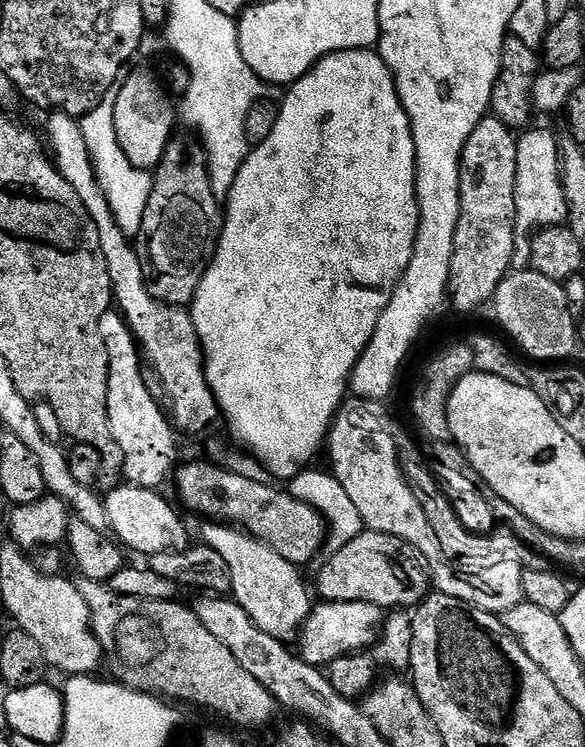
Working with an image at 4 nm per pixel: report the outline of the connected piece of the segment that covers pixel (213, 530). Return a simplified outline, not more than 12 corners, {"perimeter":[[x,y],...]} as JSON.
{"perimeter":[[233,525],[203,543],[230,566],[231,599],[291,641],[314,607],[301,569]]}

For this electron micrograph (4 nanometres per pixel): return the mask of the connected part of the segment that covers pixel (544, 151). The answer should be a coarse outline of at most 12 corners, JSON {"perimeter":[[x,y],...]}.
{"perimeter":[[558,140],[518,146],[516,246],[568,218]]}

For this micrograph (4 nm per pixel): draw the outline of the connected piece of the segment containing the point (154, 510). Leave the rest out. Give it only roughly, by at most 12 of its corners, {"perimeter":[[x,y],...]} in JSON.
{"perimeter":[[159,491],[103,497],[111,535],[144,558],[190,544]]}

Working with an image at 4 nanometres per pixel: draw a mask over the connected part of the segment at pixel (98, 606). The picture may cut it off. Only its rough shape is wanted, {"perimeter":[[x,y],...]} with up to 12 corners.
{"perimeter":[[81,579],[115,679],[264,728],[276,699],[176,600]]}

